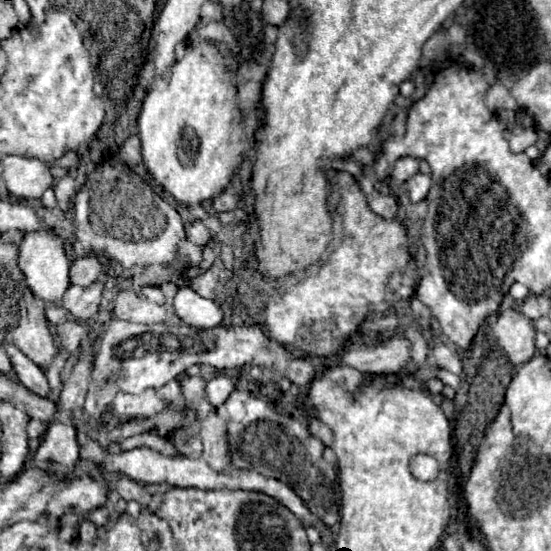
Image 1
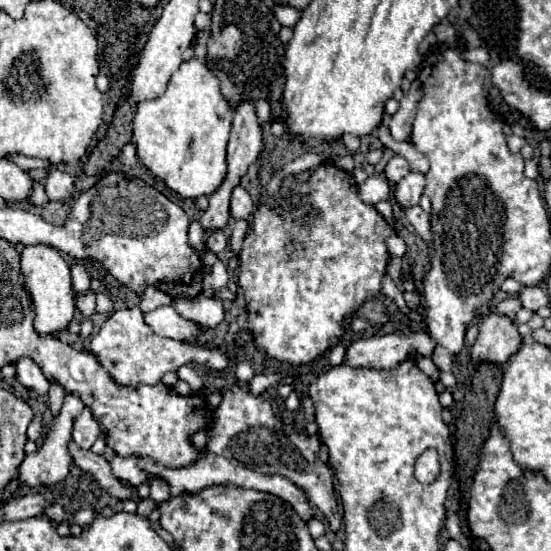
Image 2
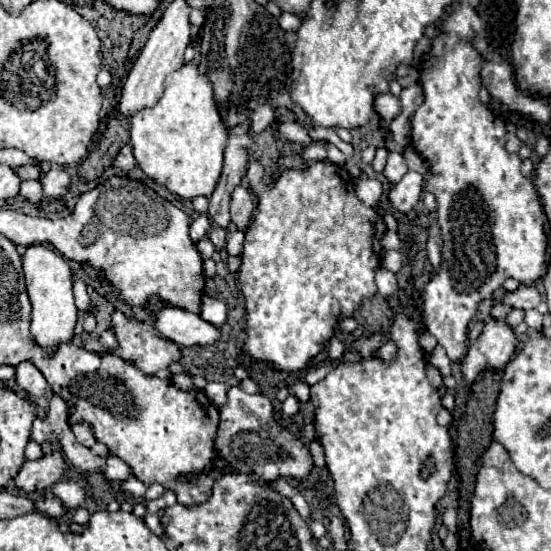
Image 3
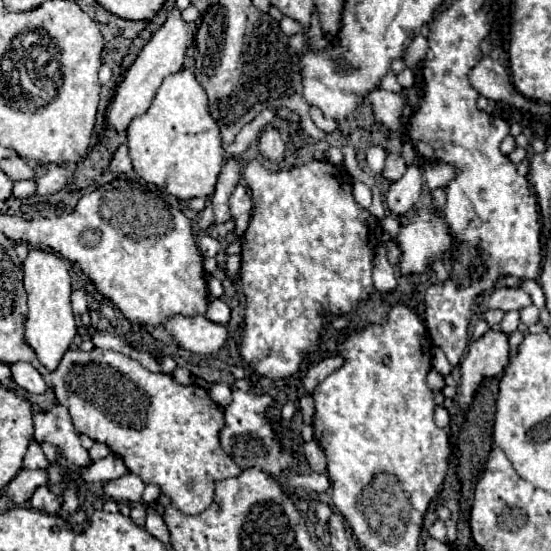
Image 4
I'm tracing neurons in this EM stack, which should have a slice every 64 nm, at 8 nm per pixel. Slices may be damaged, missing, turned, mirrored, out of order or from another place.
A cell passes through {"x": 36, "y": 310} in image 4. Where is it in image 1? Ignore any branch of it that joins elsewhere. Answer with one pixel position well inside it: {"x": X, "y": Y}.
{"x": 43, "y": 255}

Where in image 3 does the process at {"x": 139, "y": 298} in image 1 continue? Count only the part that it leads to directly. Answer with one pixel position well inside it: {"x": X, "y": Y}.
{"x": 187, "y": 329}

